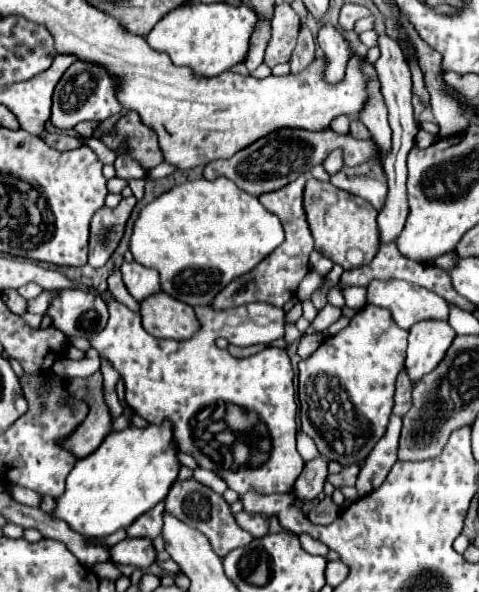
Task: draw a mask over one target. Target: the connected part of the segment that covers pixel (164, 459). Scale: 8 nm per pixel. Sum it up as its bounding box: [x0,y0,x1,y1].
[49,423,179,537]

